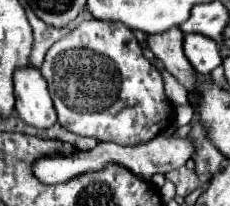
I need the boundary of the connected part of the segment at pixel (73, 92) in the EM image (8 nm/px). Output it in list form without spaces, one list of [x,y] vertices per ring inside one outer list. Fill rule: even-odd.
[[[82,22],[46,52],[40,72],[48,82],[58,122],[74,134],[136,146],[158,136],[172,122],[160,72],[142,56],[130,28],[118,22]]]

